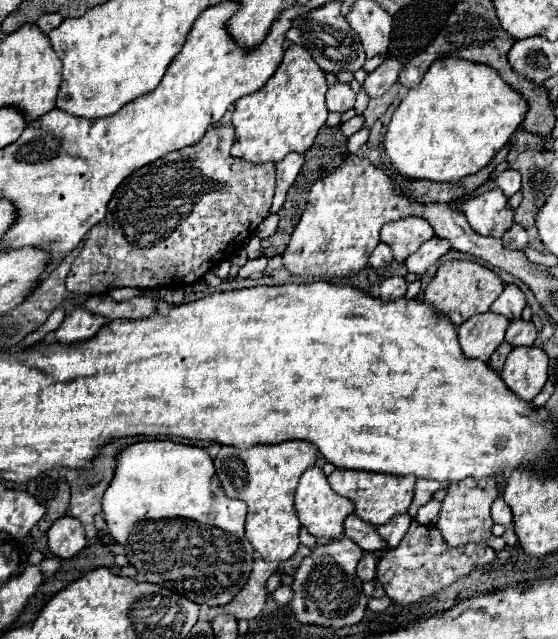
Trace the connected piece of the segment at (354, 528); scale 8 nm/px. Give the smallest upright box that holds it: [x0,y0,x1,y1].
[345,514,387,552]

